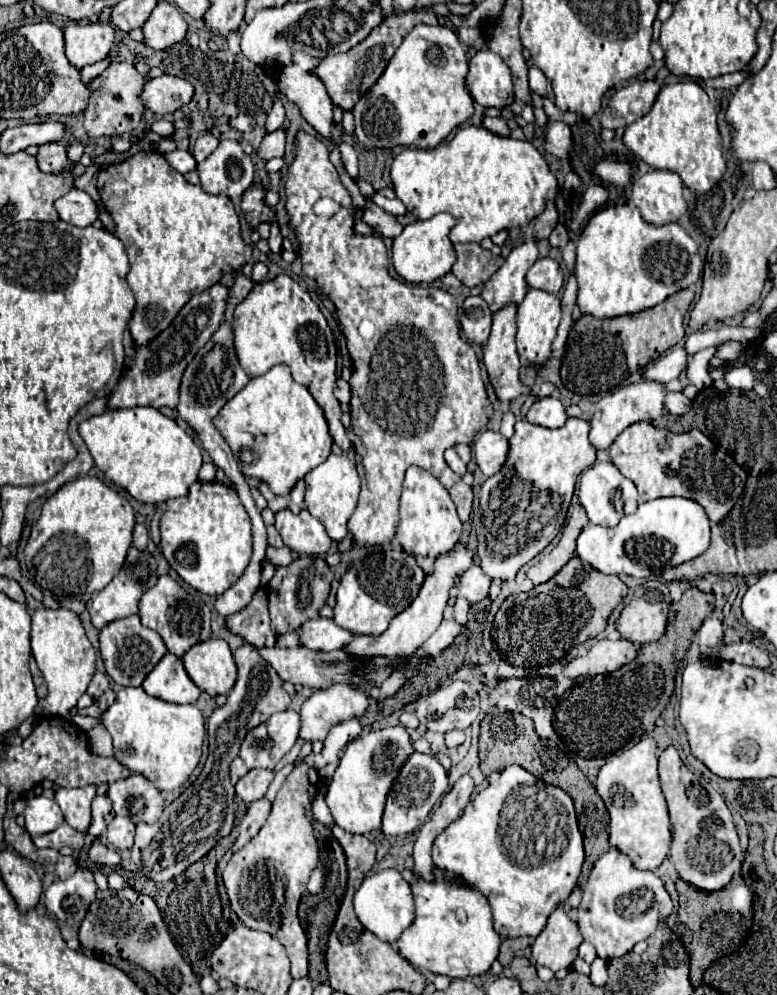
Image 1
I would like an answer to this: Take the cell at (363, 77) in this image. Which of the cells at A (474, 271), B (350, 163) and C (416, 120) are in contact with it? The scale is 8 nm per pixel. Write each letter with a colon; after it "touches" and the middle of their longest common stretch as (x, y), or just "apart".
A: apart
B: apart
C: touches (391, 57)

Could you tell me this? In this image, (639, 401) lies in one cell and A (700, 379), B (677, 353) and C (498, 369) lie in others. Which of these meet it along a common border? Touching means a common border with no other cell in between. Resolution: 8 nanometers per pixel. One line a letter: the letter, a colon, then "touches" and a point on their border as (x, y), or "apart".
A: apart
B: touches (653, 379)
C: apart

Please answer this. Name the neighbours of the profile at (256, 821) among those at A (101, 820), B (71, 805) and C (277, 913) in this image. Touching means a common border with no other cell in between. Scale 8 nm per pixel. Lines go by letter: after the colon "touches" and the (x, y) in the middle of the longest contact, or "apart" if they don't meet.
A: apart
B: apart
C: touches (258, 831)

